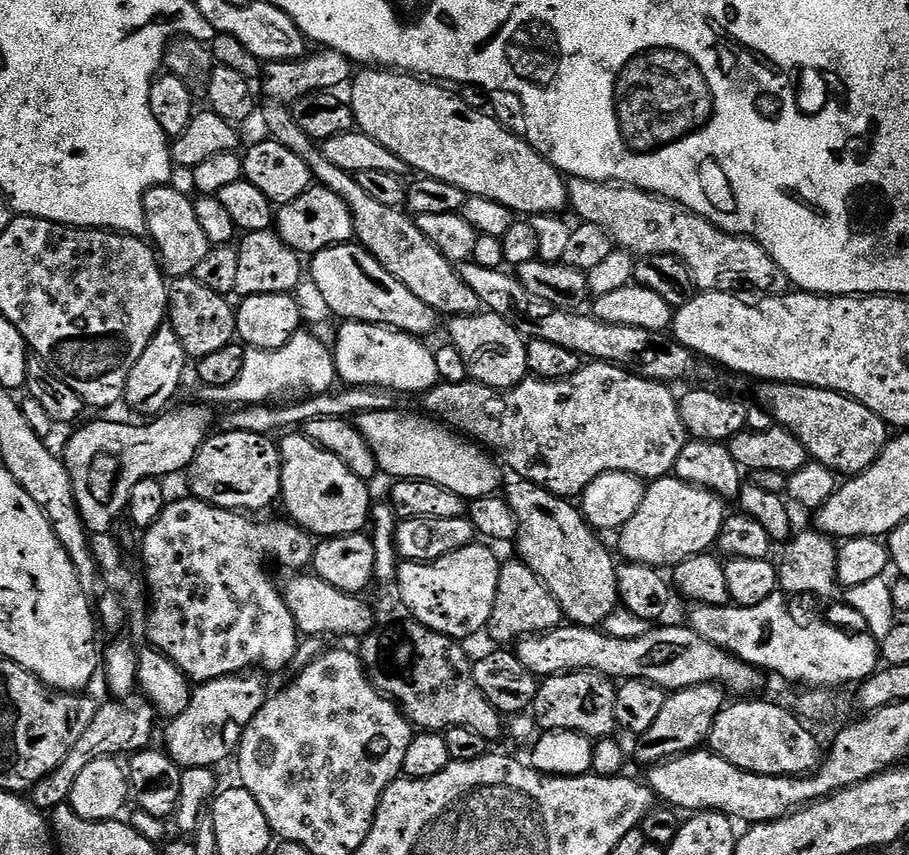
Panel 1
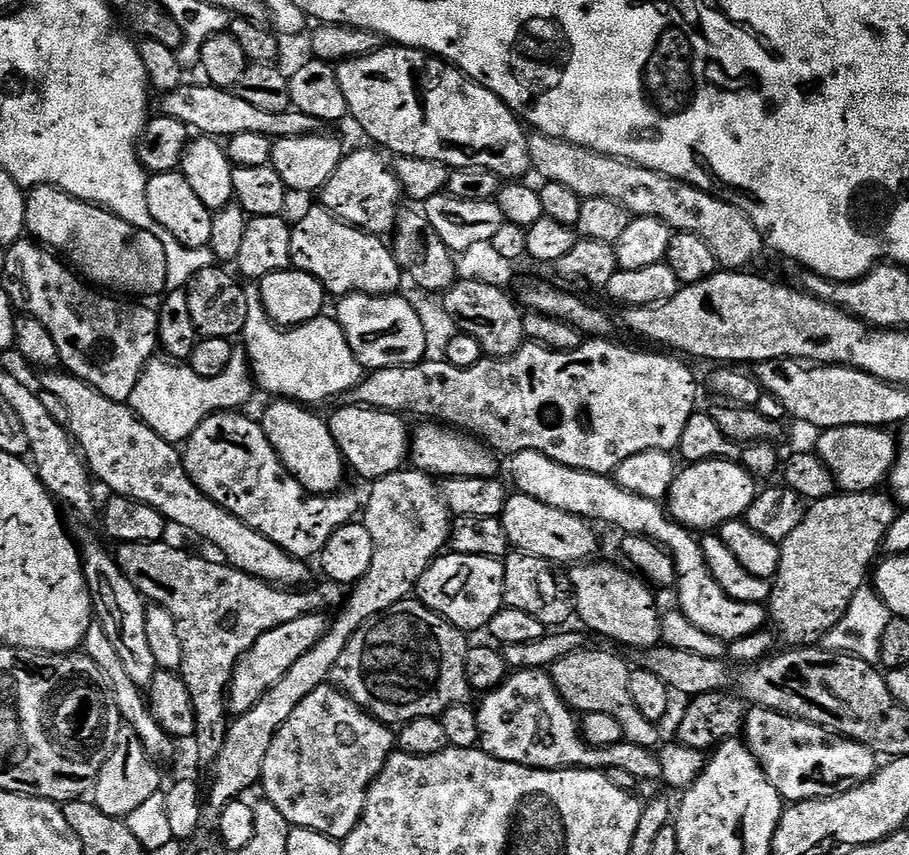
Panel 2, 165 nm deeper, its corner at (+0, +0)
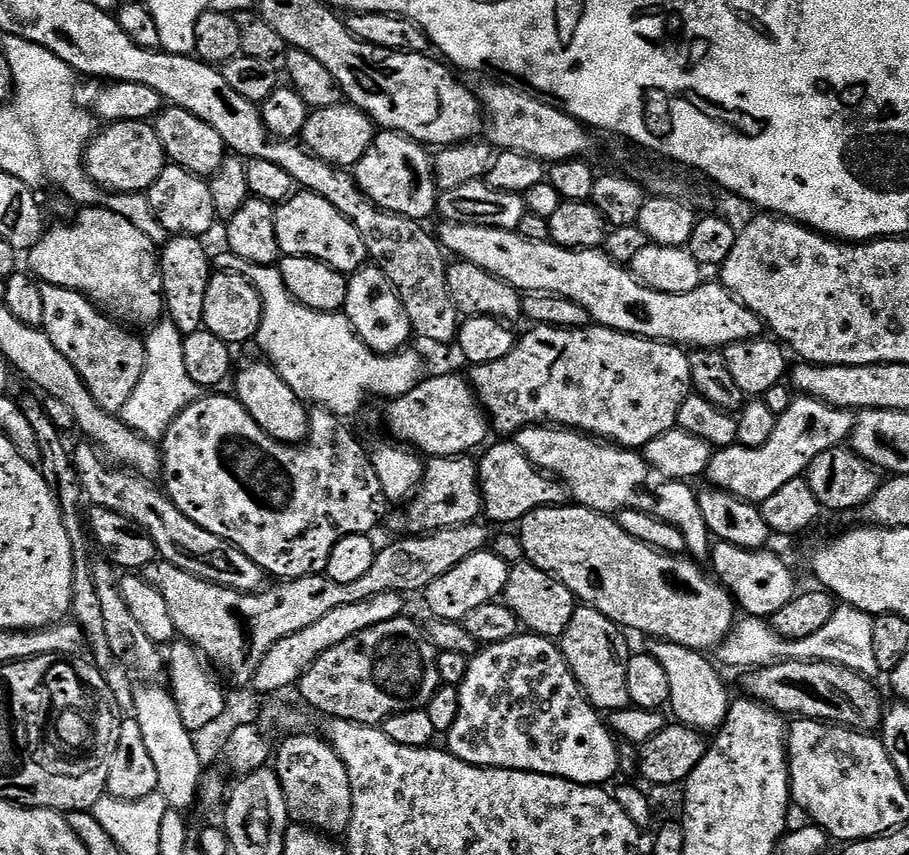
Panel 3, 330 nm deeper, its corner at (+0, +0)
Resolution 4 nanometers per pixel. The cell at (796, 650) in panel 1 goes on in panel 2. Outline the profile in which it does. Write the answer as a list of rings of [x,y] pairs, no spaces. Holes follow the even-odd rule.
[[[538,450],[513,452],[509,460],[512,461],[509,464],[507,461],[506,472],[512,475],[511,483],[514,488],[516,483],[515,491],[519,495],[538,498],[538,502],[546,502],[546,506],[554,506],[554,510],[574,514],[581,520],[601,520],[604,524],[613,524],[614,527],[621,528],[621,533],[645,536],[666,549],[674,558],[676,567],[674,595],[680,603],[677,604],[678,611],[686,614],[686,618],[690,618],[690,622],[694,622],[698,630],[706,630],[706,634],[714,638],[731,642],[761,631],[769,623],[770,613],[765,605],[738,602],[727,596],[718,582],[714,582],[714,574],[710,574],[703,560],[697,533],[671,519],[661,501],[630,494],[630,490],[618,486],[611,475],[599,476],[593,472],[562,466],[546,458],[546,454],[538,454]]]

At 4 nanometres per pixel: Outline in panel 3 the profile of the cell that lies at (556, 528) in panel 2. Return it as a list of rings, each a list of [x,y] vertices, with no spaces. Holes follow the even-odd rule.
[[[557,506],[554,508],[539,508],[530,514],[526,514],[518,521],[518,535],[522,542],[522,550],[524,551],[524,560],[529,564],[538,566],[538,570],[550,572],[555,576],[558,582],[562,582],[573,592],[577,601],[581,605],[598,610],[602,614],[606,614],[606,618],[610,618],[615,624],[620,625],[621,629],[629,630],[633,628],[636,632],[641,632],[644,636],[653,636],[651,639],[656,642],[666,644],[677,644],[683,648],[689,648],[695,652],[707,653],[709,650],[719,648],[723,640],[732,632],[732,625],[738,619],[738,609],[735,600],[725,588],[719,584],[707,571],[704,572],[699,563],[691,558],[684,556],[667,556],[664,552],[659,552],[657,548],[646,546],[646,542],[638,542],[638,538],[630,538],[630,534],[626,534],[626,530],[622,530],[622,526],[618,526],[618,522],[611,515],[595,512],[589,508],[581,508],[579,506]]]

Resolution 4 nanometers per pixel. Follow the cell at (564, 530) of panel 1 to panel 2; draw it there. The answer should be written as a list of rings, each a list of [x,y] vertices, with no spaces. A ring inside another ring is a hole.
[[[581,562],[570,572],[574,612],[578,620],[580,616],[581,622],[590,631],[616,644],[625,644],[635,650],[657,647],[662,640],[662,612],[656,609],[653,589],[623,567],[596,563]]]

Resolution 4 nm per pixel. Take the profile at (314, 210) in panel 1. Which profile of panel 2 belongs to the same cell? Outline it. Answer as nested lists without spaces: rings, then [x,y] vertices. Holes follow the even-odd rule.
[[[375,147],[349,151],[344,161],[334,170],[318,193],[319,203],[327,208],[343,224],[361,228],[372,236],[387,237],[395,229],[396,217],[402,211],[402,189],[396,177],[393,165],[387,164]]]

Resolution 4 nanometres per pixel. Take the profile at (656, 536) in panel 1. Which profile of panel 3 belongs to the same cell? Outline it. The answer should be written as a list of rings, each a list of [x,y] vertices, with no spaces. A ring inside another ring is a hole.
[[[797,395],[789,408],[777,415],[774,434],[770,434],[762,446],[747,448],[735,443],[731,448],[713,451],[706,473],[707,483],[759,506],[783,484],[804,476],[810,462],[814,462],[822,450],[841,447],[851,437],[853,423],[854,416],[849,409],[835,408],[812,396]]]

